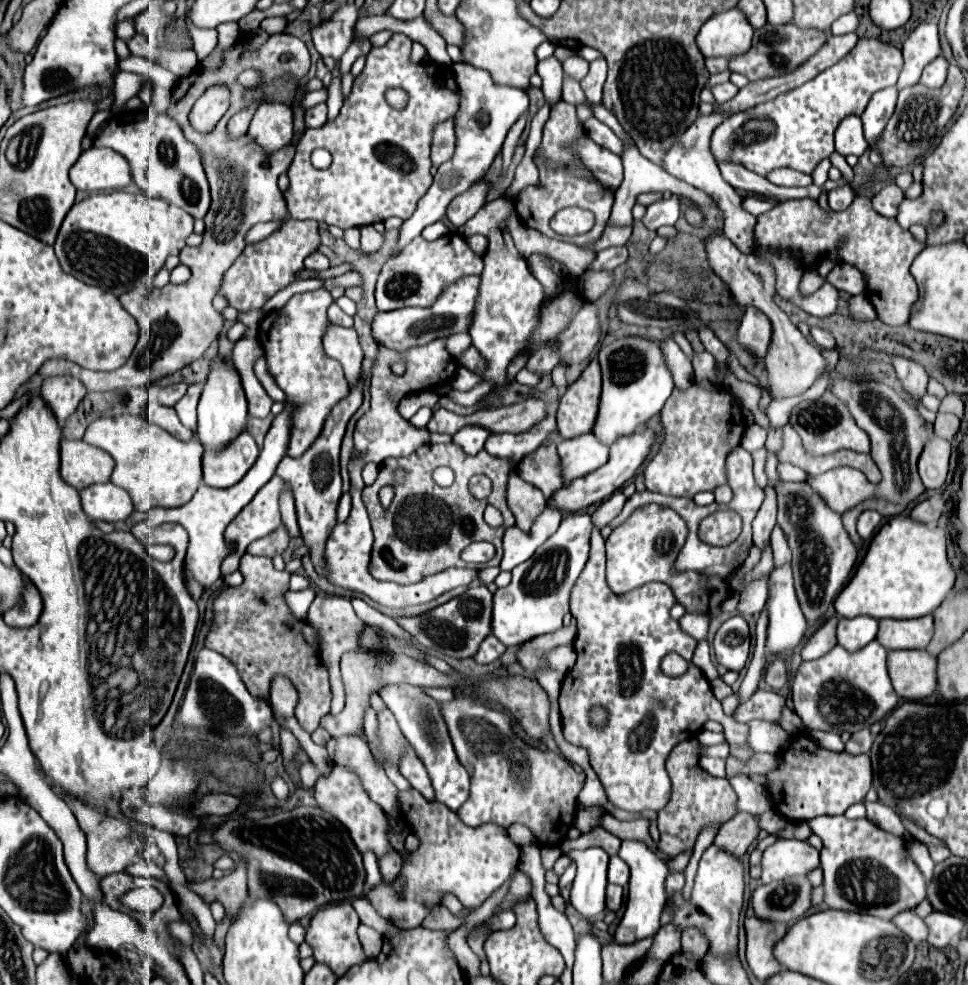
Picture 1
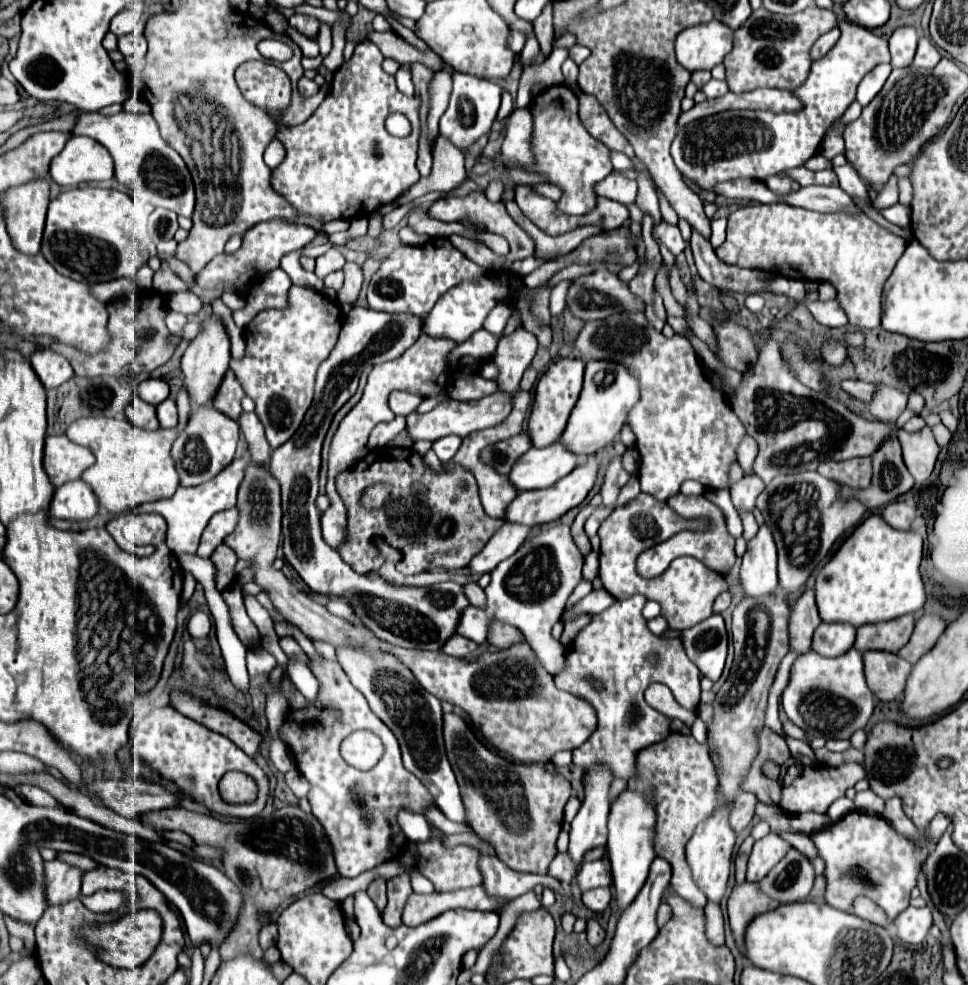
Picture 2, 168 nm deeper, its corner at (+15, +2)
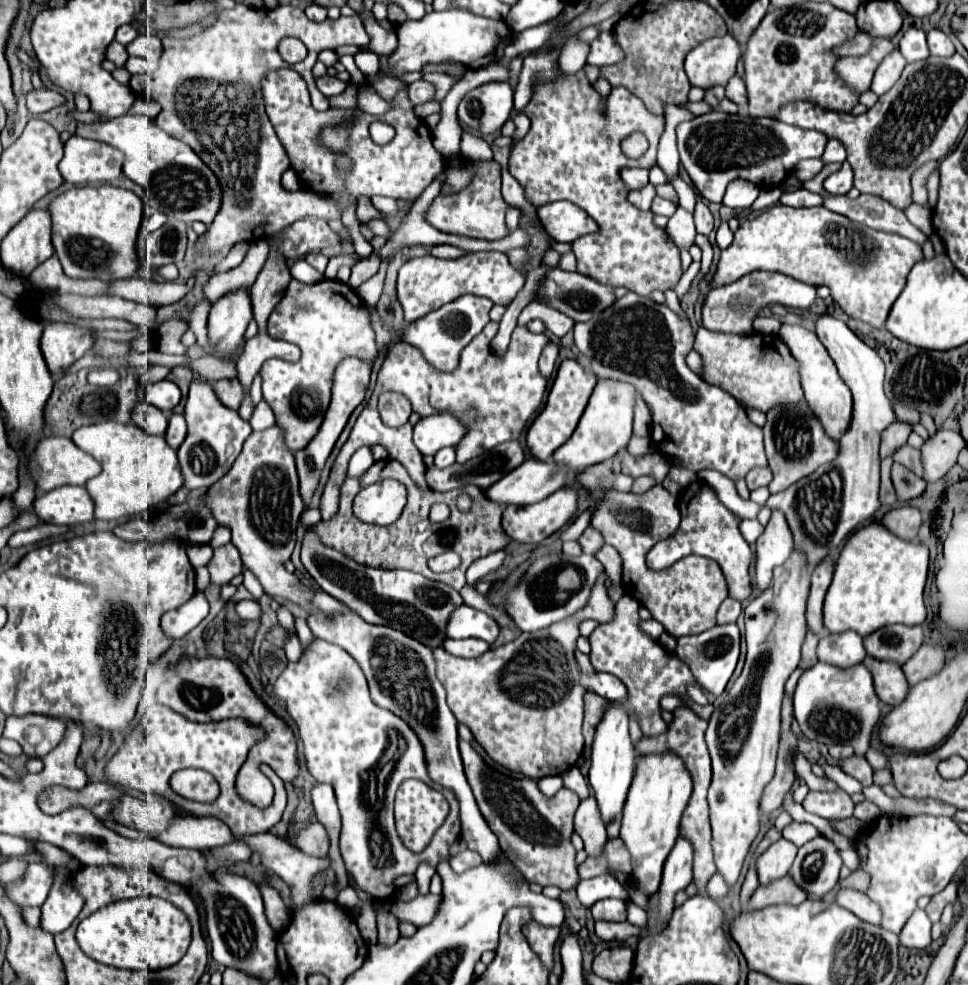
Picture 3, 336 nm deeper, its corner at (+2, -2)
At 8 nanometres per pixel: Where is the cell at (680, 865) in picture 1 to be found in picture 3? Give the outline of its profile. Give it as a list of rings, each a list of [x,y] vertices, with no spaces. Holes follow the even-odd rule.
[[[678,836],[678,842],[674,844],[670,856],[666,858],[662,884],[658,890],[658,894],[662,894],[660,896],[662,920],[668,920],[672,914],[674,894],[692,882],[692,858],[694,858],[694,848],[690,846],[690,842],[686,842],[686,838]]]

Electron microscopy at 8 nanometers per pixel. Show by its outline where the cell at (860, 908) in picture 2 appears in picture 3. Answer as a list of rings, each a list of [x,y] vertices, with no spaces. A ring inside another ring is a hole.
[[[838,888],[836,896],[834,896],[836,904],[850,910],[852,914],[856,914],[860,920],[870,922],[870,924],[878,924],[882,918],[880,908],[864,894],[858,890],[850,890],[850,888]]]

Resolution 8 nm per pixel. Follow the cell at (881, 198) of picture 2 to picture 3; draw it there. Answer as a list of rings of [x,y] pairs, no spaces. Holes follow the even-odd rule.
[[[926,162],[912,174],[912,198],[916,204],[926,204],[928,202],[928,192],[926,192],[926,180],[928,176],[938,168],[938,162]]]

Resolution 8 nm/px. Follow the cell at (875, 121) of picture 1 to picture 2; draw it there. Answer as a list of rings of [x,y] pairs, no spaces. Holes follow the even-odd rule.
[[[881,64],[881,66],[875,66],[859,84],[857,88],[857,102],[861,106],[867,106],[883,88],[887,76],[891,72],[891,66],[889,64]]]

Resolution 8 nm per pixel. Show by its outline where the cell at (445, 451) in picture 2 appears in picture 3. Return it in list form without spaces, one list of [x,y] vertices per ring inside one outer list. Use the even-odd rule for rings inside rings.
[[[442,448],[434,454],[434,466],[440,466],[440,468],[446,468],[446,466],[452,466],[456,462],[456,452],[454,448]]]

